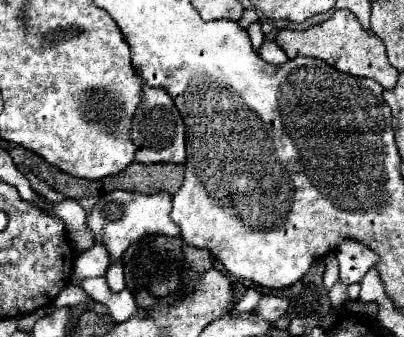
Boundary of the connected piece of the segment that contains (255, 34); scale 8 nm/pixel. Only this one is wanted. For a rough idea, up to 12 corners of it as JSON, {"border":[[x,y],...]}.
{"border":[[252,23],[248,29],[254,51],[258,53],[264,41],[260,23]]}

